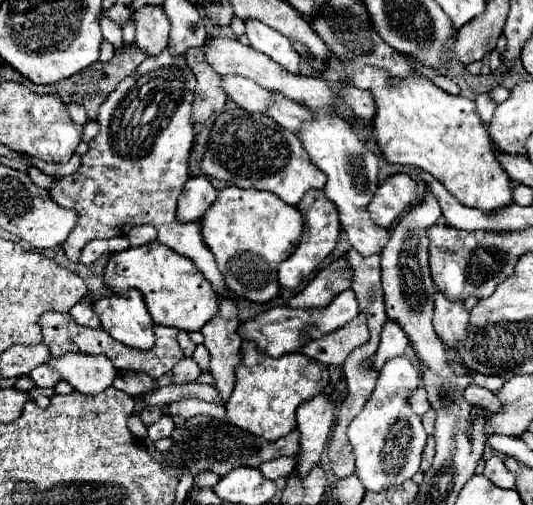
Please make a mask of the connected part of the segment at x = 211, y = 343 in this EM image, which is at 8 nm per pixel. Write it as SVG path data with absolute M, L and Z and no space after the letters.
M221 298L219 314L201 328L205 336L205 348L211 354L209 374L215 378L213 388L219 392L221 404L227 404L235 386L235 366L241 362L241 338L237 336L237 306L233 298Z

